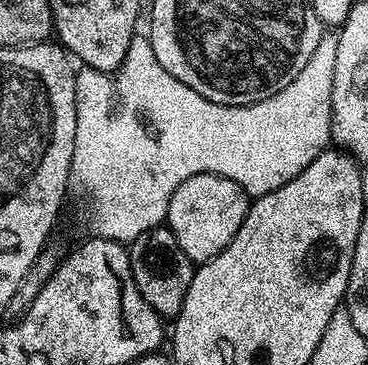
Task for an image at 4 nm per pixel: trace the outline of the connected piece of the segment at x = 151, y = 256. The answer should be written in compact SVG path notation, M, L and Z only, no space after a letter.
M157 227L138 235L138 239L127 246L127 250L134 283L138 291L142 291L142 299L154 307L159 317L175 319L182 311L186 291L190 291L194 262L188 258L186 251L182 251L182 247L178 247L178 239L174 239L166 227Z

